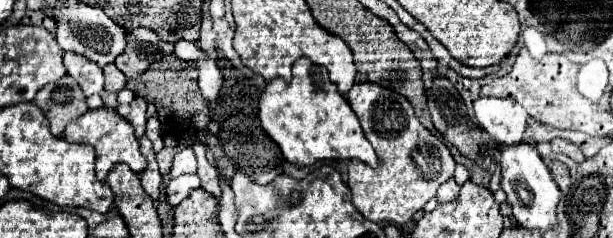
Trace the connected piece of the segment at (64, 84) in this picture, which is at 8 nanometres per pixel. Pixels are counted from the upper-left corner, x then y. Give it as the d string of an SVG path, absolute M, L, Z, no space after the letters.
M66 74L58 82L46 84L34 98L36 106L48 116L54 136L62 136L64 126L88 112L86 96L80 86Z

